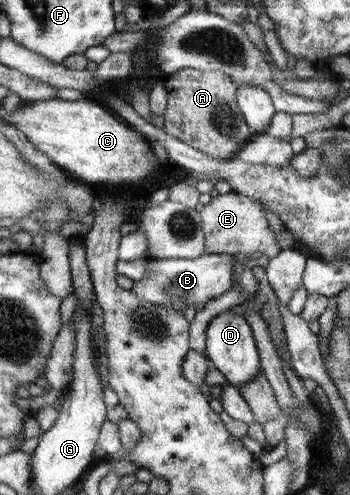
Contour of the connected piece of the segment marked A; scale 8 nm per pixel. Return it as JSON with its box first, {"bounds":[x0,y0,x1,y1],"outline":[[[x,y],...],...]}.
{"bounds":[164,68,256,160],"outline":[[[183,68],[164,78],[167,90],[167,107],[164,126],[170,136],[193,146],[208,157],[219,160],[234,159],[240,148],[256,135],[245,121],[238,106],[238,84],[221,72],[204,72]]]}

